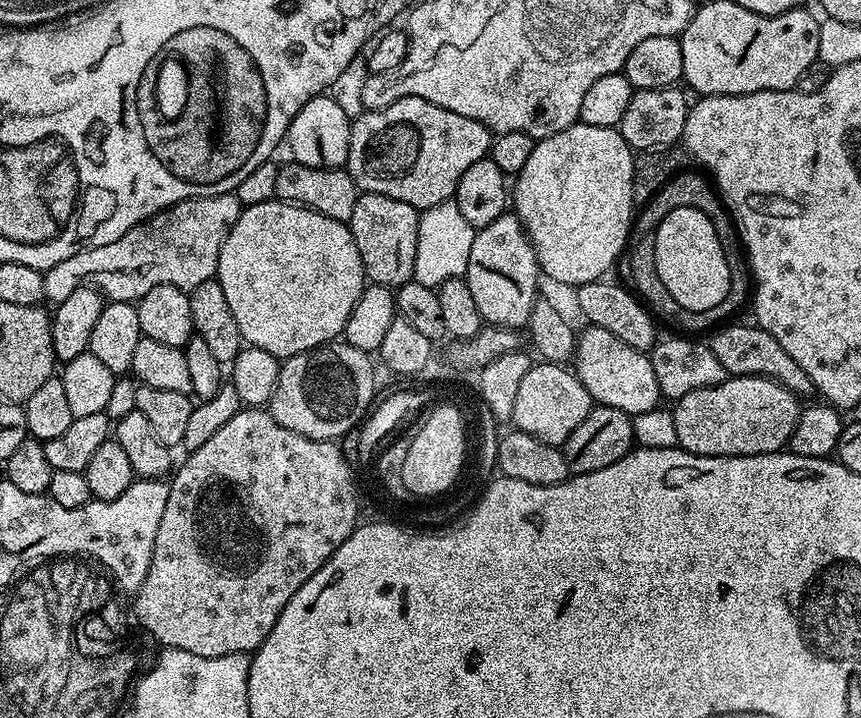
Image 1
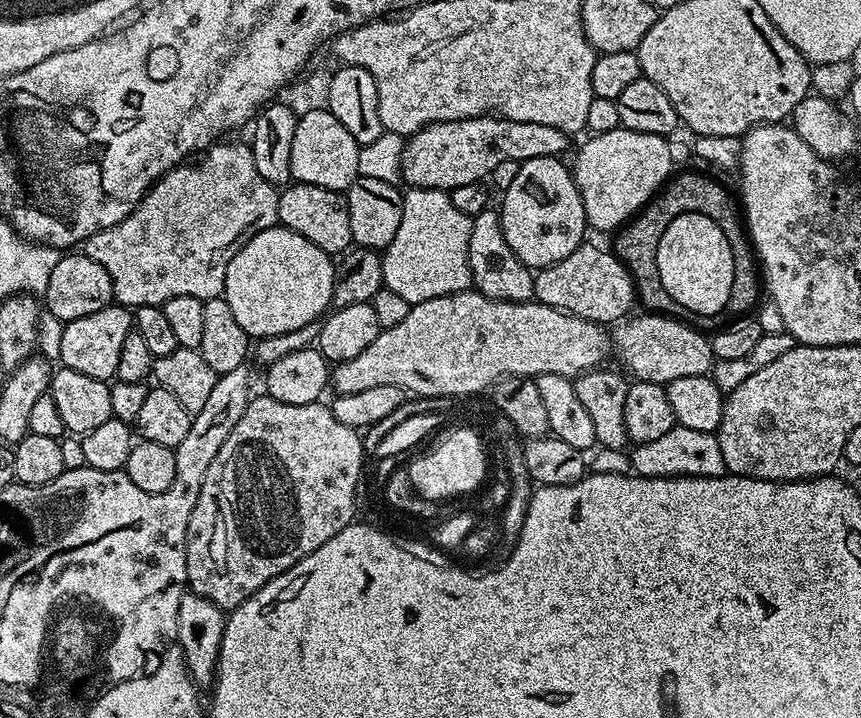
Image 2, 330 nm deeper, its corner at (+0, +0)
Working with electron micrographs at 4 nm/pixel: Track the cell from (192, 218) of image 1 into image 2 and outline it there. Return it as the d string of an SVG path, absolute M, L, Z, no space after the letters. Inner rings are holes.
M224 143L213 144L199 157L201 160L197 164L185 162L179 168L165 172L140 199L139 206L122 218L122 222L96 232L84 241L83 255L94 258L94 262L110 274L115 303L135 310L151 304L163 306L167 300L179 298L181 294L190 294L190 298L203 301L223 297L226 266L230 266L230 258L234 258L234 254L238 254L254 234L277 227L280 219L277 185L266 182L266 178L258 174L254 154L247 143Z

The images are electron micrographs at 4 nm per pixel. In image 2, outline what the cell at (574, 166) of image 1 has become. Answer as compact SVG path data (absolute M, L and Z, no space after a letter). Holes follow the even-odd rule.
M623 126L587 138L576 152L572 177L576 179L589 225L611 233L626 225L673 175L672 148L663 136L642 134Z

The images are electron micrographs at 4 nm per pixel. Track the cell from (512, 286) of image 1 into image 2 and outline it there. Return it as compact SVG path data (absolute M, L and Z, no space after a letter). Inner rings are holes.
M543 156L523 161L518 174L514 174L514 182L510 182L510 186L503 189L504 201L498 205L506 243L510 245L510 250L514 250L516 257L533 270L549 268L552 264L562 262L566 254L574 254L576 247L586 240L584 228L589 227L588 219L584 213L576 179L572 177L572 169L567 163L564 165L564 162L559 156Z

